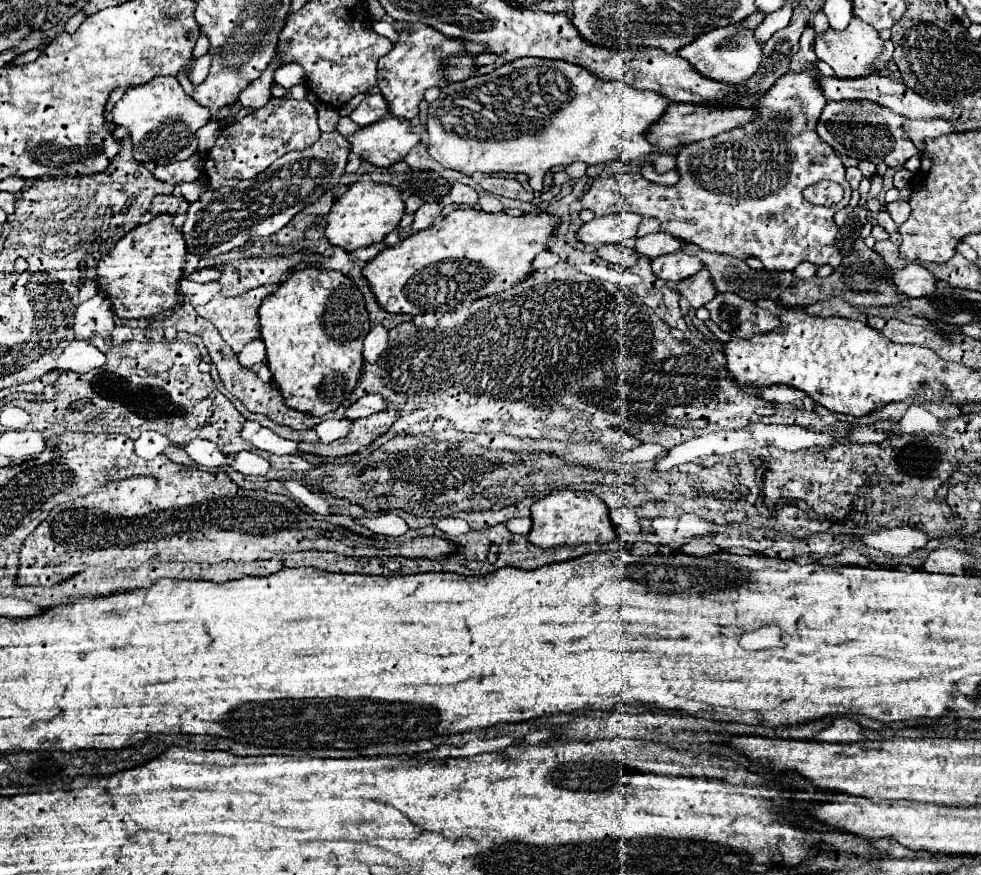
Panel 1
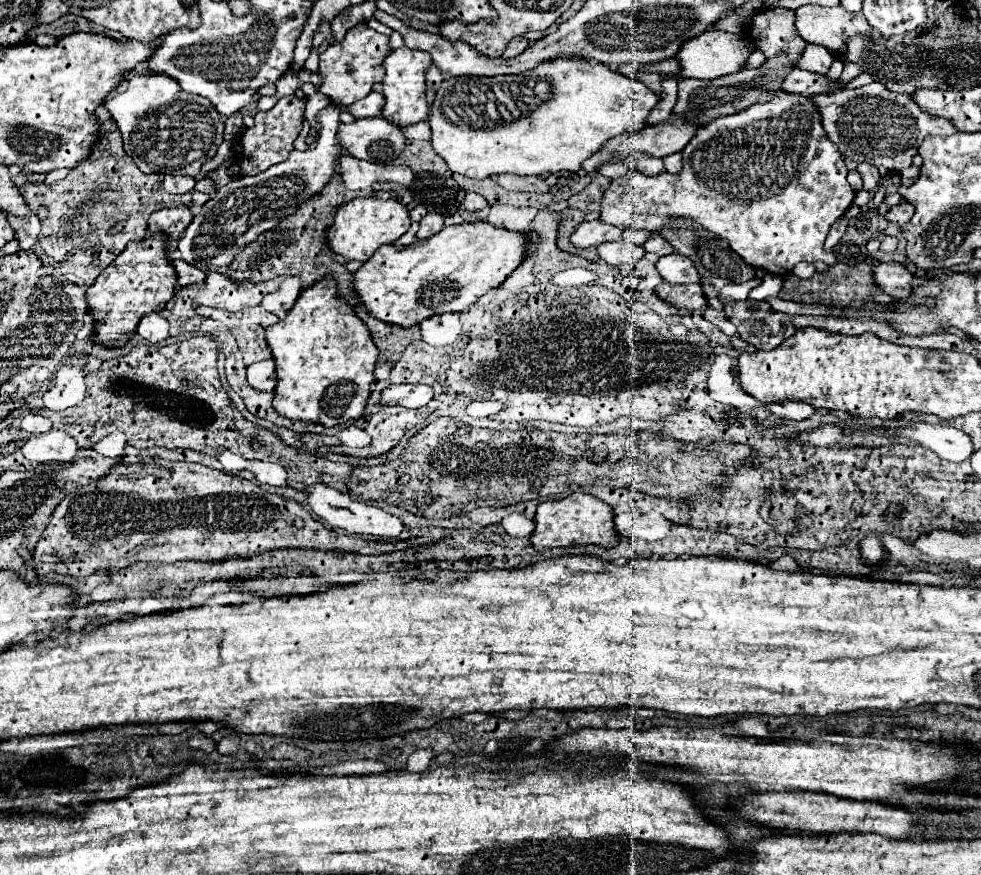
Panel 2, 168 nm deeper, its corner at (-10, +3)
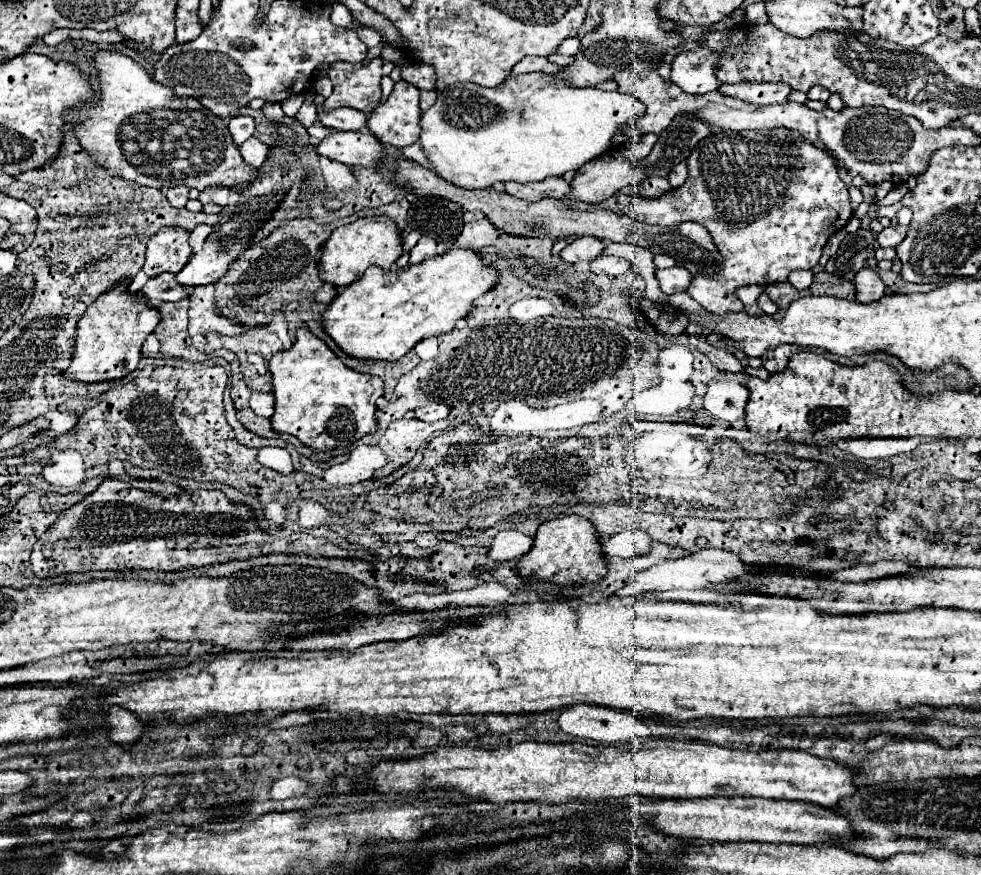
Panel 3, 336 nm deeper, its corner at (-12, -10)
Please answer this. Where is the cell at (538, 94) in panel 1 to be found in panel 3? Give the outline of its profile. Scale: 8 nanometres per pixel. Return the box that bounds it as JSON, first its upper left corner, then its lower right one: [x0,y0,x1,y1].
[421,72,643,190]

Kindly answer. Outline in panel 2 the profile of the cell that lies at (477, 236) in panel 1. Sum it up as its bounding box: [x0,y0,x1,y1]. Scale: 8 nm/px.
[353,223,527,327]

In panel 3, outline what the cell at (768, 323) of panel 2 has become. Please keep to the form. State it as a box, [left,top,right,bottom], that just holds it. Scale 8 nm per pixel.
[761,344,793,372]

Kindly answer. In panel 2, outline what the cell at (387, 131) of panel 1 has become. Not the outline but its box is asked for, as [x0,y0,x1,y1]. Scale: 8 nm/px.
[337,117,405,165]

